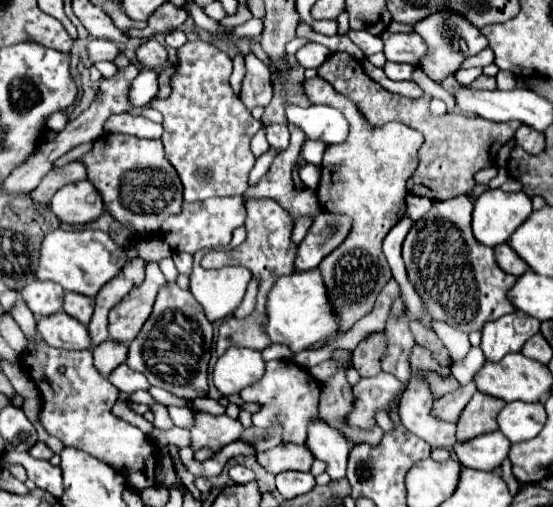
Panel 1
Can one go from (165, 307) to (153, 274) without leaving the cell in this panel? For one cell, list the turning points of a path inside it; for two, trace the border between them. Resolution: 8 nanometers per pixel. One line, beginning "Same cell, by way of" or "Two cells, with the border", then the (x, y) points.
Two cells, with the border (129, 343), (135, 340), (139, 331), (142, 330), (142, 326), (144, 326), (153, 310), (158, 292), (167, 282)

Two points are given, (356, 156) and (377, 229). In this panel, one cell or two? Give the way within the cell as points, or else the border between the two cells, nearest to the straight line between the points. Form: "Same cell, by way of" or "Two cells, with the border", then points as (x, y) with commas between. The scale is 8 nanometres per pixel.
Same cell, by way of (377, 220)

